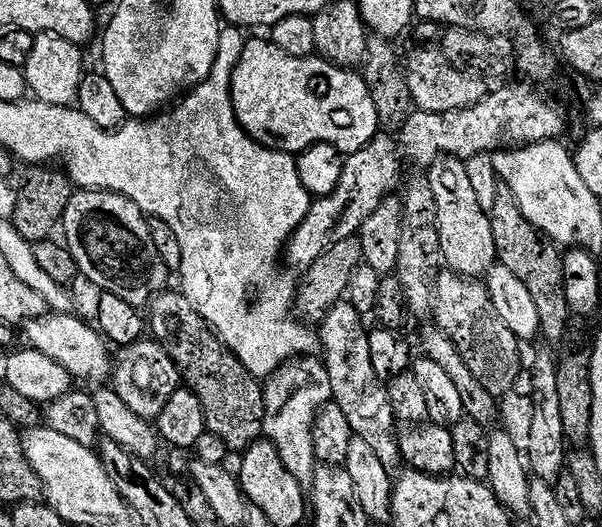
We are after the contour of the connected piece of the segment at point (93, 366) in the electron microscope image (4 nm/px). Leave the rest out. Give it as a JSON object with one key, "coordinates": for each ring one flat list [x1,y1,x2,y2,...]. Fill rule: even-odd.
{"coordinates":[[50,313,44,319,37,319,33,323,26,323,23,327,23,332,29,338,28,346,32,350,43,353,47,357,51,357,55,361,59,361,73,376,74,380,81,381,81,379,94,379,94,384,101,385,112,376,113,368,115,366,114,360,109,359,109,351,111,347,103,338,100,330,96,326,84,323,81,319,76,319,76,314,73,313]]}

